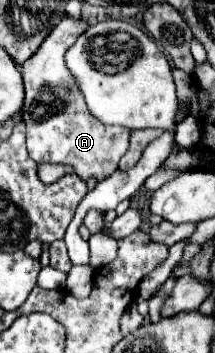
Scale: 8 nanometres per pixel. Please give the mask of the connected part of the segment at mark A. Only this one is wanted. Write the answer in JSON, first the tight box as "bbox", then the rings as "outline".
{"bbox":[22,16,130,180],"outline":[[[64,16],[60,24],[50,32],[50,36],[42,42],[38,52],[30,60],[26,60],[26,64],[22,66],[22,78],[26,86],[22,120],[26,122],[28,130],[26,142],[32,160],[36,160],[38,164],[70,164],[82,180],[88,180],[90,176],[94,176],[96,180],[104,180],[114,170],[118,170],[118,162],[128,150],[130,130],[98,122],[88,112],[84,96],[80,94],[76,80],[64,64],[64,52],[84,30],[86,24],[82,20]]]}

